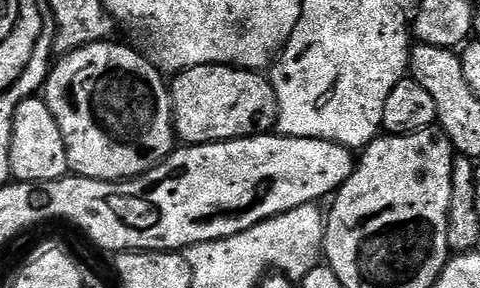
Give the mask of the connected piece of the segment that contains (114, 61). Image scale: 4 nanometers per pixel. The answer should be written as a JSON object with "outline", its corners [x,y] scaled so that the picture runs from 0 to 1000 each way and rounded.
{"outline":[[[233,135],[200,139],[194,153],[183,153],[171,167],[160,167],[152,181],[133,184],[108,226],[100,278],[90,295],[90,344],[106,396],[115,396],[115,424],[131,465],[131,493],[140,521],[140,563],[144,597],[156,611],[173,618],[198,618],[200,625],[271,625],[283,611],[298,611],[313,597],[325,569],[335,569],[365,521],[365,462],[360,451],[360,358],[352,337],[352,292],[340,260],[338,240],[308,191],[283,181],[277,167],[267,167],[260,153],[235,153]]]}

